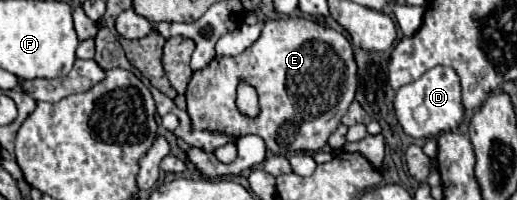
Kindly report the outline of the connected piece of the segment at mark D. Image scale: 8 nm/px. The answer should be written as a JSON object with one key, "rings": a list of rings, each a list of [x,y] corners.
{"rings":[[[435,66],[419,80],[399,88],[395,96],[395,116],[403,126],[403,132],[413,138],[435,138],[441,132],[457,130],[465,118],[457,72],[447,66]]]}

